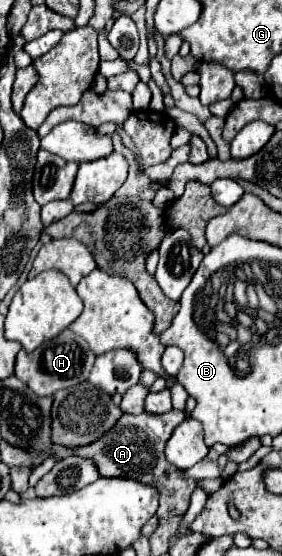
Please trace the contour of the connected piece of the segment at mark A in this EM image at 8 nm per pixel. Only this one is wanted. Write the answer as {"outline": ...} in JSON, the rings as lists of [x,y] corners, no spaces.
{"outline":[[[171,410],[165,414],[151,414],[151,412],[141,412],[137,416],[133,414],[123,414],[123,418],[113,426],[113,430],[109,434],[105,434],[105,438],[99,438],[97,442],[93,442],[91,446],[81,446],[81,448],[65,448],[59,444],[53,444],[53,448],[45,454],[55,454],[57,460],[65,458],[67,454],[79,454],[85,458],[93,458],[99,474],[101,476],[119,476],[119,478],[135,478],[139,482],[147,482],[153,486],[159,486],[161,498],[159,498],[159,512],[155,518],[151,518],[151,522],[147,522],[143,526],[143,536],[151,536],[161,518],[167,516],[175,516],[175,514],[185,514],[189,508],[189,498],[191,492],[197,484],[201,484],[205,488],[207,494],[213,494],[215,490],[219,490],[219,486],[223,484],[223,480],[215,478],[215,480],[195,480],[195,478],[185,478],[183,472],[173,466],[171,462],[167,462],[165,458],[165,442],[169,440],[171,432],[185,420],[185,412],[183,410]]]}

